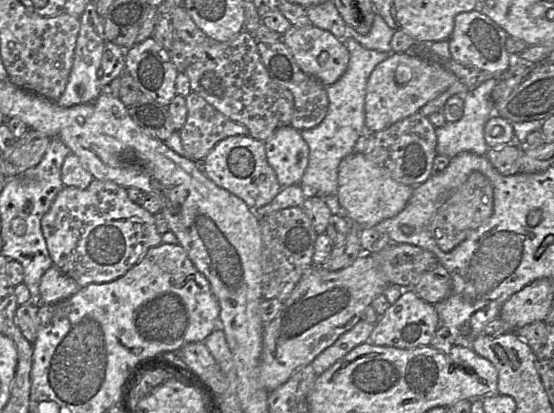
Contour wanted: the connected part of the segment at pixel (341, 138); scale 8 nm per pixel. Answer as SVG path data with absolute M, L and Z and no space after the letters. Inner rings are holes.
M351 37L342 41L350 53L350 60L342 77L326 87L327 112L317 126L299 131L309 148L309 160L300 185L309 195L320 197L336 194L338 166L343 158L354 152L356 140L366 131L364 105L368 79L376 66L392 54L366 49Z

